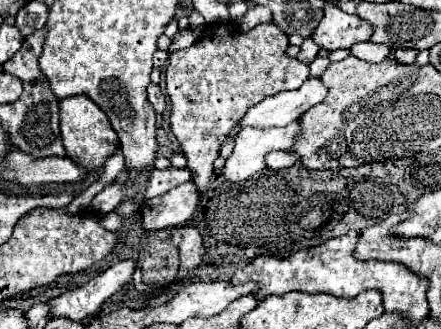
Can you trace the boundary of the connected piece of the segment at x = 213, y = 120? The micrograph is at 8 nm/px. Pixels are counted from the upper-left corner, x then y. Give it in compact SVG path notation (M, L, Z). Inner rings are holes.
M274 22L258 24L248 32L238 32L230 24L216 24L216 26L208 26L206 36L200 42L170 54L166 68L166 94L172 102L170 128L188 158L188 170L192 172L192 182L196 184L198 194L204 194L206 188L210 186L210 180L214 176L214 160L218 158L220 146L226 142L228 132L246 114L246 110L268 96L274 96L284 90L300 88L308 78L310 68L298 62L296 58L288 58L284 54L286 48L288 48L288 36L278 26L274 26Z

